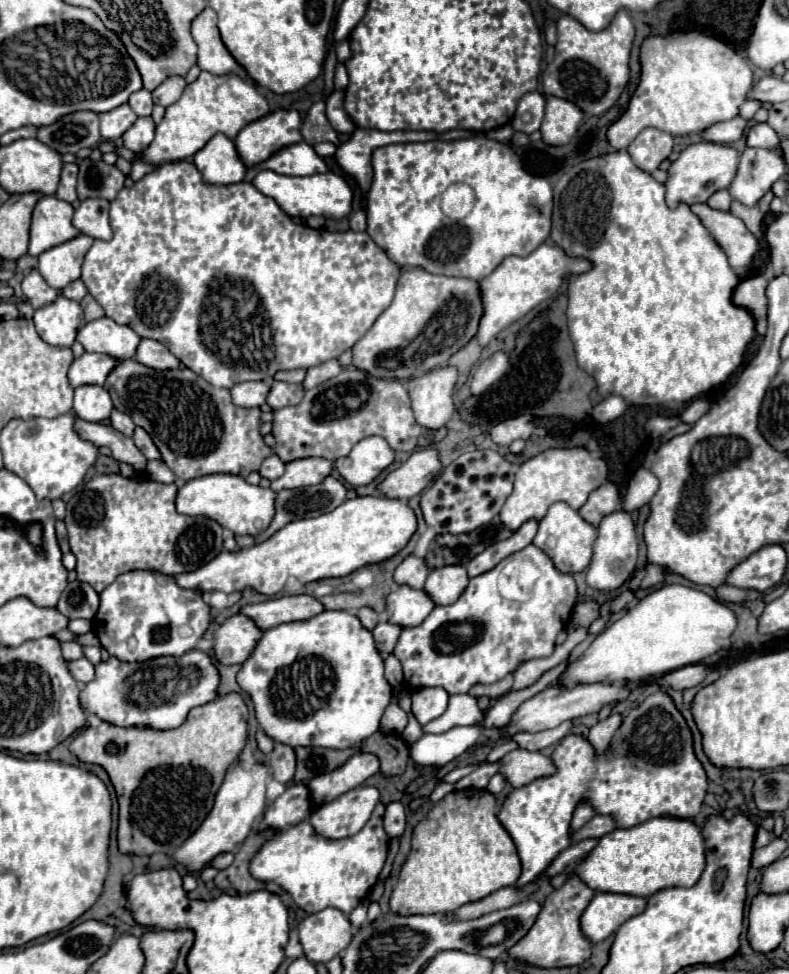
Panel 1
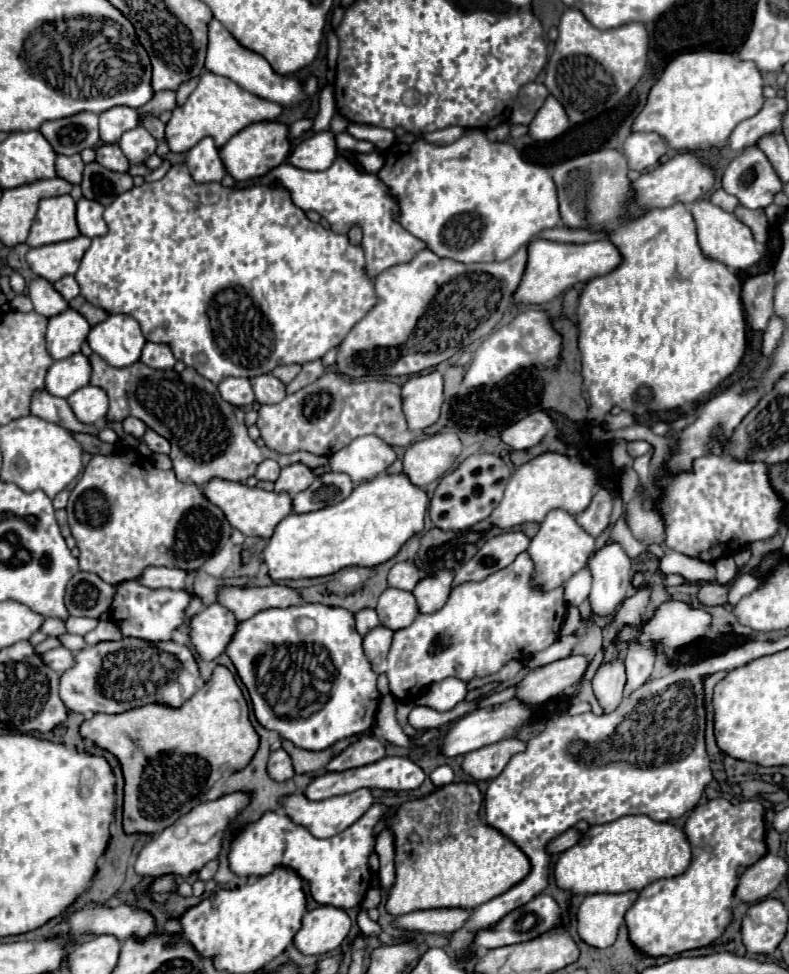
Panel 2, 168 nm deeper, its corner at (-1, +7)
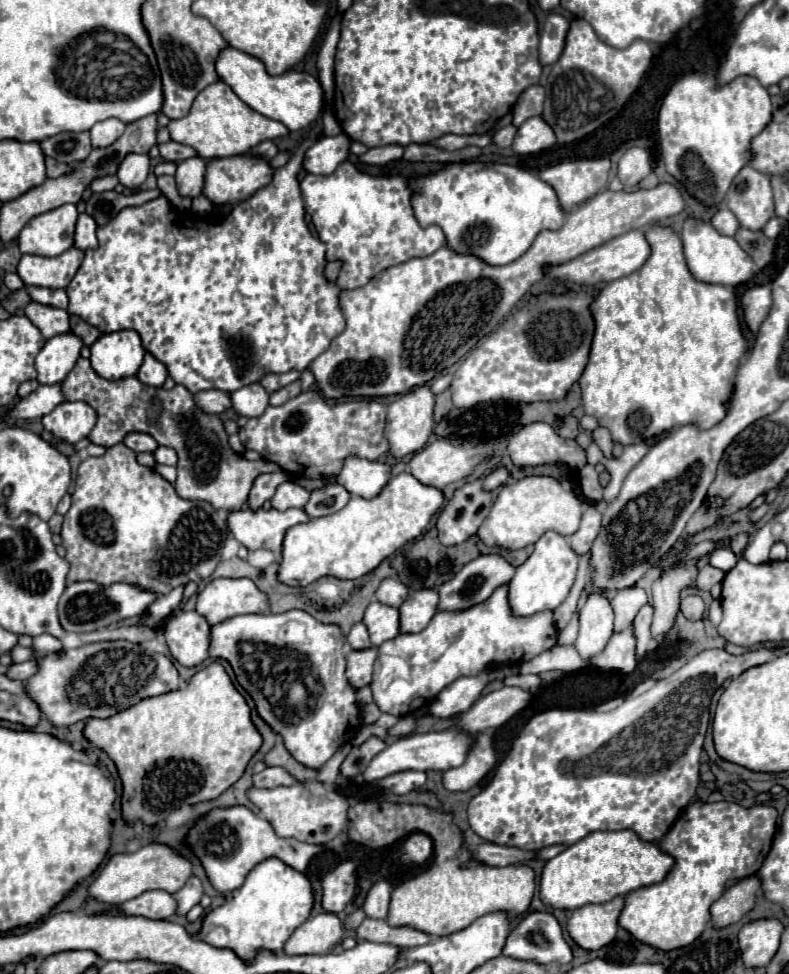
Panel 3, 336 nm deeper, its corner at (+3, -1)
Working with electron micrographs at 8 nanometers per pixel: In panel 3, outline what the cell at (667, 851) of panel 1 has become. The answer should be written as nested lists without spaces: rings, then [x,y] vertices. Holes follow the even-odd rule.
[[[594,831],[548,859],[540,877],[540,899],[554,909],[578,909],[588,903],[606,903],[634,889],[660,883],[674,867],[674,859],[654,843],[638,839],[634,831]]]

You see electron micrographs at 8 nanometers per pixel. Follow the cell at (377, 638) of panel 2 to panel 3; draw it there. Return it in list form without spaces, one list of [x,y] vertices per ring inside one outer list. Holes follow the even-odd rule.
[[[376,649],[352,651],[346,657],[346,679],[354,689],[362,689],[370,683],[374,659],[376,659]]]

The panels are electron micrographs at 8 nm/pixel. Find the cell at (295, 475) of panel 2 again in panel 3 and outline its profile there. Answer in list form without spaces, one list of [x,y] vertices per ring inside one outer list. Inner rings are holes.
[[[286,481],[276,489],[276,495],[272,497],[272,507],[278,511],[286,511],[290,507],[304,507],[310,499],[310,493],[300,487],[294,481]]]

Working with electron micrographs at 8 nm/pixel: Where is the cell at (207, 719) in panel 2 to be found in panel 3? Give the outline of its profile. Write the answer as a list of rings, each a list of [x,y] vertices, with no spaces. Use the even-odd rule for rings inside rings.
[[[210,663],[194,673],[182,689],[142,699],[134,707],[118,711],[108,719],[90,719],[84,735],[92,745],[106,751],[116,763],[122,779],[124,819],[128,823],[142,821],[144,825],[160,823],[168,811],[178,809],[180,805],[196,805],[224,793],[242,777],[248,761],[262,745],[262,735],[252,723],[250,707],[244,695],[234,687],[220,663]]]

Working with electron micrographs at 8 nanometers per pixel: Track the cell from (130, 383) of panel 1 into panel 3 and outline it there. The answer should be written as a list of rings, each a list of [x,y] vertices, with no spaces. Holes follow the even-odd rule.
[[[80,357],[62,383],[62,395],[64,401],[84,401],[96,411],[98,421],[88,435],[94,445],[112,447],[122,443],[128,433],[140,431],[152,435],[162,447],[172,447],[178,453],[178,479],[174,487],[184,499],[208,501],[214,509],[232,513],[246,505],[250,487],[258,475],[280,471],[278,465],[266,459],[248,461],[234,453],[228,445],[222,419],[200,411],[194,403],[194,395],[182,385],[166,391],[162,387],[148,387],[136,377],[108,381],[92,369],[90,359]]]

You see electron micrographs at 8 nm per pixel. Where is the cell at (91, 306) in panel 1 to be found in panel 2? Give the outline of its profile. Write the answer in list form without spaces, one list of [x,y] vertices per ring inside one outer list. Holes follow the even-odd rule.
[[[78,295],[76,299],[72,299],[72,301],[70,301],[70,307],[74,307],[80,315],[84,315],[84,317],[86,317],[86,321],[88,321],[90,325],[102,323],[102,321],[108,317],[108,313],[106,313],[104,309],[94,307],[94,305],[92,305],[92,303],[88,303],[82,295]]]

